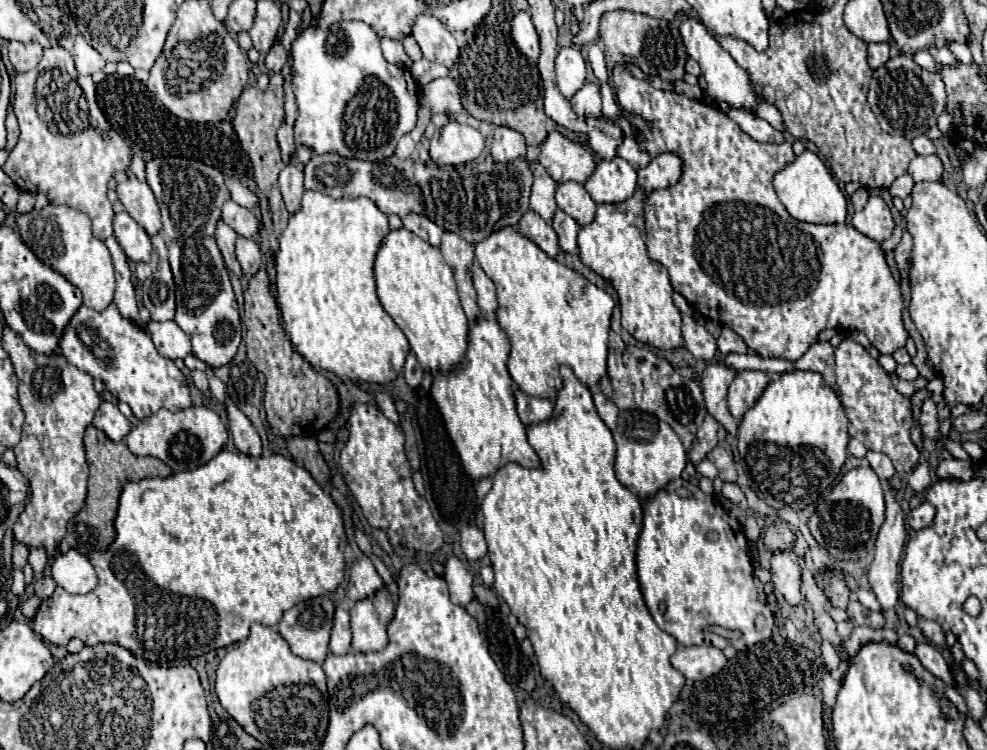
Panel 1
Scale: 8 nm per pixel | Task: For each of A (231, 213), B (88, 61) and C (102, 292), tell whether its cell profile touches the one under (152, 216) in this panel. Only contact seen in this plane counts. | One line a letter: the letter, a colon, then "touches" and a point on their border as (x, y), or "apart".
A: apart
B: apart
C: apart

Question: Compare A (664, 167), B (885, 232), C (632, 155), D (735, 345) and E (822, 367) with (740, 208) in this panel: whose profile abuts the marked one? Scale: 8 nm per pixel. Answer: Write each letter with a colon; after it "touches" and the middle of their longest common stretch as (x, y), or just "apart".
A: touches (680, 174)
B: touches (863, 233)
C: touches (644, 148)
D: touches (738, 335)
E: touches (805, 351)

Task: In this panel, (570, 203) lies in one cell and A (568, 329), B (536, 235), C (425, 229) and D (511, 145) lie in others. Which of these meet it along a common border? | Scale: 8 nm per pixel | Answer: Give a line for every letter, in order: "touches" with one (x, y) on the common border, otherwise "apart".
A: apart
B: apart
C: apart
D: apart

